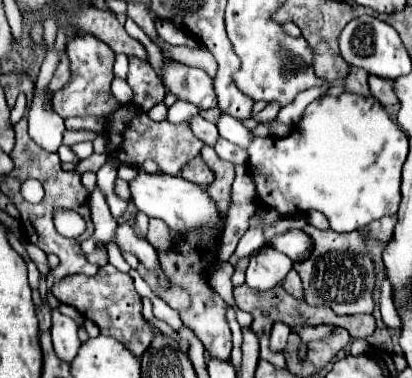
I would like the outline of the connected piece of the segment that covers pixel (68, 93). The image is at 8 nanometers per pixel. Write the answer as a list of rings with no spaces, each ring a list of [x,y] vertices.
[[[75,36],[67,42],[67,56],[71,60],[71,80],[69,84],[65,84],[65,88],[61,88],[55,96],[53,96],[53,110],[61,116],[61,118],[69,118],[69,116],[109,116],[113,112],[113,106],[117,106],[117,100],[111,96],[111,80],[113,80],[113,60],[115,54],[113,50],[103,44],[101,40],[97,40],[95,36]]]

